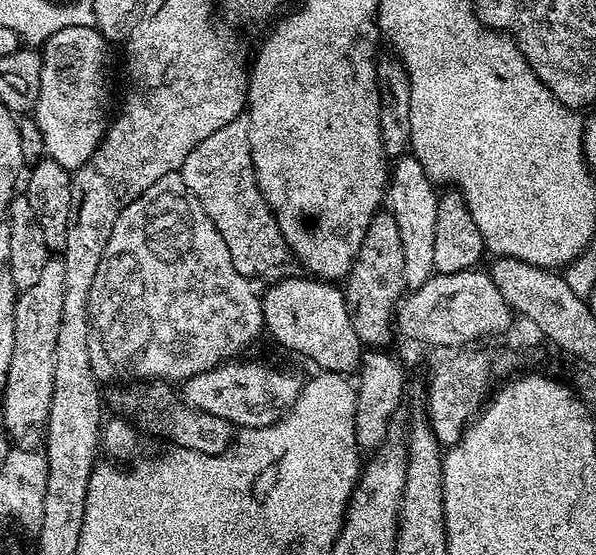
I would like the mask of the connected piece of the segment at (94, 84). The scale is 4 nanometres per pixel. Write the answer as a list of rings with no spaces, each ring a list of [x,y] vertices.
[[[89,25],[88,27],[64,27],[64,31],[56,31],[56,35],[49,37],[45,45],[41,46],[42,66],[40,67],[40,95],[34,104],[32,116],[40,127],[40,135],[44,135],[46,157],[49,158],[49,160],[60,163],[60,167],[64,167],[65,169],[73,171],[80,168],[84,163],[88,163],[88,159],[92,159],[96,147],[106,134],[106,126],[108,124],[108,113],[106,117],[106,68],[110,65],[110,49],[112,49],[111,42],[107,41],[94,25]]]

